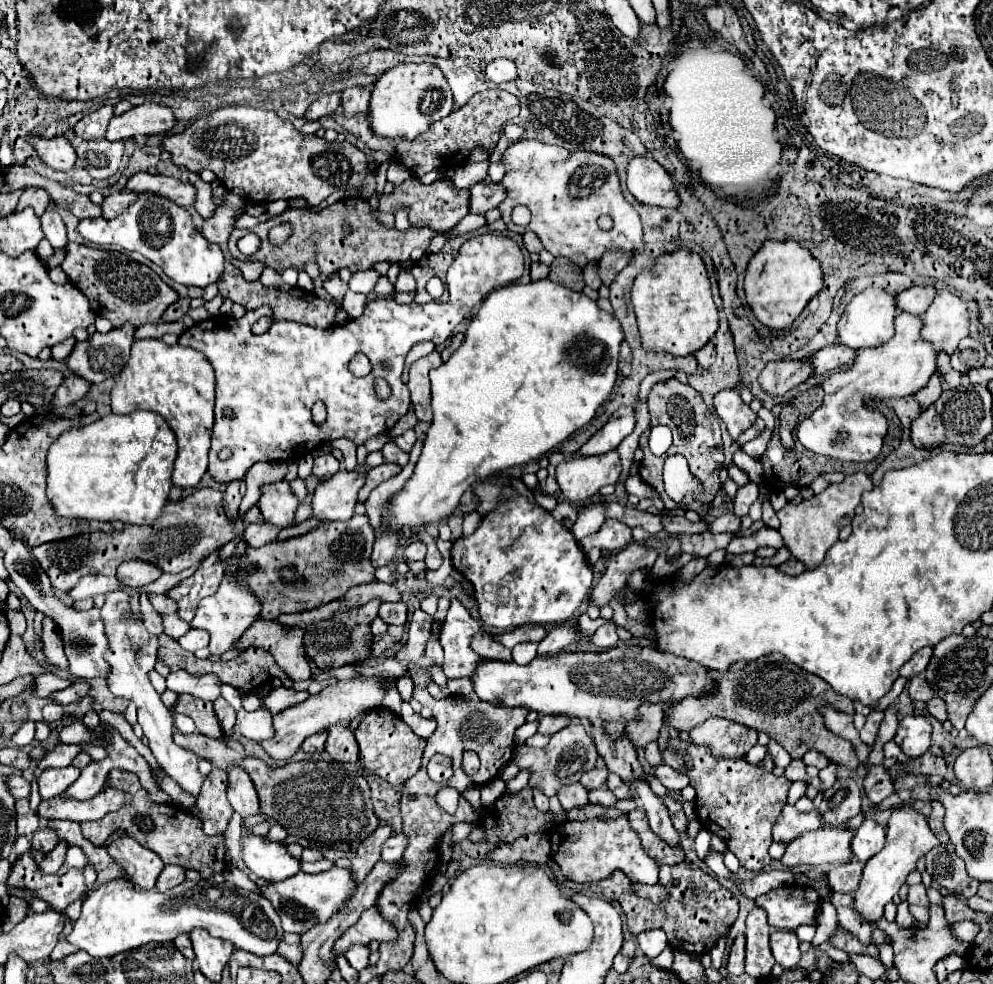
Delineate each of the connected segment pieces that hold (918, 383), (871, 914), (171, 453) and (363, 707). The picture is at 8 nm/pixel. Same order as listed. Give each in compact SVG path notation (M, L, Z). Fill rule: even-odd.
M900 311L896 315L896 333L890 341L878 347L862 349L856 357L856 367L852 371L835 373L826 379L821 387L824 390L824 403L816 409L808 419L796 425L798 441L830 459L840 461L872 461L882 451L882 441L886 437L886 419L874 409L866 407L866 399L872 401L890 401L894 397L906 397L920 391L930 375L936 371L936 351L926 343L920 335L922 319L918 315L910 315ZM854 373L854 379L849 375ZM838 390L838 391L837 391Z
M898 807L892 811L888 825L886 825L886 843L882 851L878 851L868 863L864 865L864 873L854 897L854 907L860 911L860 915L874 923L884 915L884 905L892 901L892 897L900 891L900 887L906 883L908 873L916 871L916 861L928 853L932 847L936 847L940 841L934 835L934 831L928 825L928 819L910 809L910 807Z
M134 411L128 415L106 415L86 427L74 427L66 431L48 451L48 499L60 517L98 519L98 521L122 521L134 525L146 525L162 515L168 503L170 479L174 459L178 455L176 435L162 419L152 411Z
M354 679L354 681L338 681L332 687L322 689L316 695L310 695L306 701L296 703L278 715L274 715L274 737L268 741L260 741L262 749L276 761L288 761L302 745L302 741L318 731L328 729L330 723L338 721L352 721L360 711L368 711L374 707L380 707L384 699L384 691L380 687L380 679Z

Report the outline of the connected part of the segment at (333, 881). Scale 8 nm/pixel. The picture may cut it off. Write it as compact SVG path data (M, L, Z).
M330 867L328 871L314 873L314 875L298 871L290 879L284 879L278 883L266 883L266 885L260 885L258 889L260 889L260 895L274 905L276 913L282 919L282 929L286 933L306 933L314 925L328 921L342 905L346 905L352 887L356 887L356 883L348 869Z

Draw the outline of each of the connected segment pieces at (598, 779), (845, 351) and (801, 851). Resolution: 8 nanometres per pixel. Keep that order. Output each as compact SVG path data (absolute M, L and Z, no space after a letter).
M594 767L594 769L590 769L590 771L586 771L586 775L582 775L582 785L588 789L588 791L592 791L592 789L598 789L598 787L602 787L604 783L606 783L606 777L608 777L608 769L606 767Z
M834 343L814 353L810 357L810 363L814 367L814 375L824 375L826 371L832 371L844 363L852 363L854 355L856 351L850 351L850 347L842 347L842 343Z
M820 827L818 831L808 831L790 841L782 863L786 867L792 865L824 865L833 866L847 863L852 859L852 829L834 829Z

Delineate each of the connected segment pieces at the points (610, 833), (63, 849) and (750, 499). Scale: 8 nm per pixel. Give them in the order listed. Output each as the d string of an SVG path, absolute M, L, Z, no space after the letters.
M624 811L618 819L586 819L586 821L564 821L554 825L548 831L548 839L552 843L552 859L562 861L562 875L576 883L592 883L606 879L614 869L626 873L626 877L634 883L654 885L658 879L660 863L646 855L636 831L628 823L628 813Z
M60 841L55 849L39 864L41 871L46 874L55 874L65 861L67 849L66 843Z
M749 482L746 486L738 489L733 501L734 513L742 518L748 515L749 509L759 496L760 483Z

